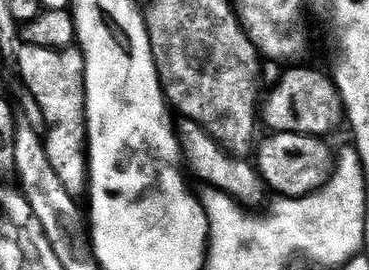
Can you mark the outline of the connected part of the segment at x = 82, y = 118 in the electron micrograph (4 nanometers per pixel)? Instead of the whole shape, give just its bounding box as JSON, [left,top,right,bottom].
[19,44,89,189]

